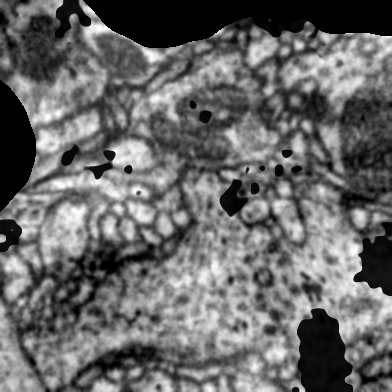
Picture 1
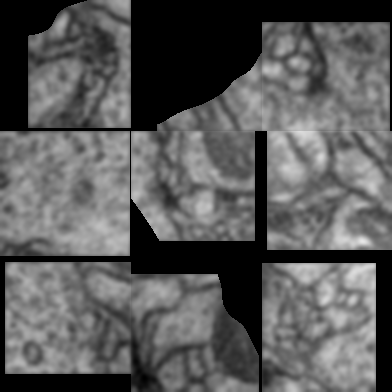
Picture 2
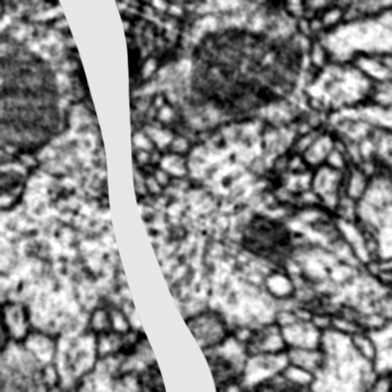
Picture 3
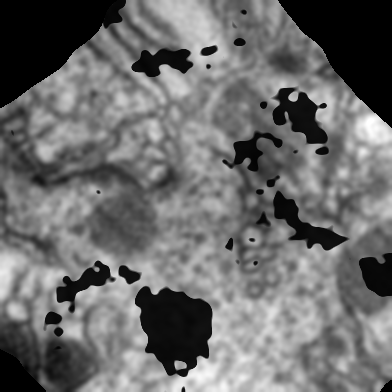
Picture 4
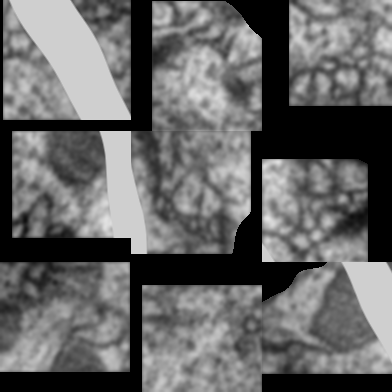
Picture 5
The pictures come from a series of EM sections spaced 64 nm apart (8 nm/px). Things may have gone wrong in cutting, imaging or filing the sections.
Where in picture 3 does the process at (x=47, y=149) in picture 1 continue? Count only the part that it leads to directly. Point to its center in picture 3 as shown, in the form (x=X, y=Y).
(x=379, y=68)

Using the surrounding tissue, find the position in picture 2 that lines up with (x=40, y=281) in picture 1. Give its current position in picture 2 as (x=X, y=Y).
(x=69, y=51)

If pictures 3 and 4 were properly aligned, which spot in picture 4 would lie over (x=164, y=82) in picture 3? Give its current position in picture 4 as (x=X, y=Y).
(x=310, y=194)

